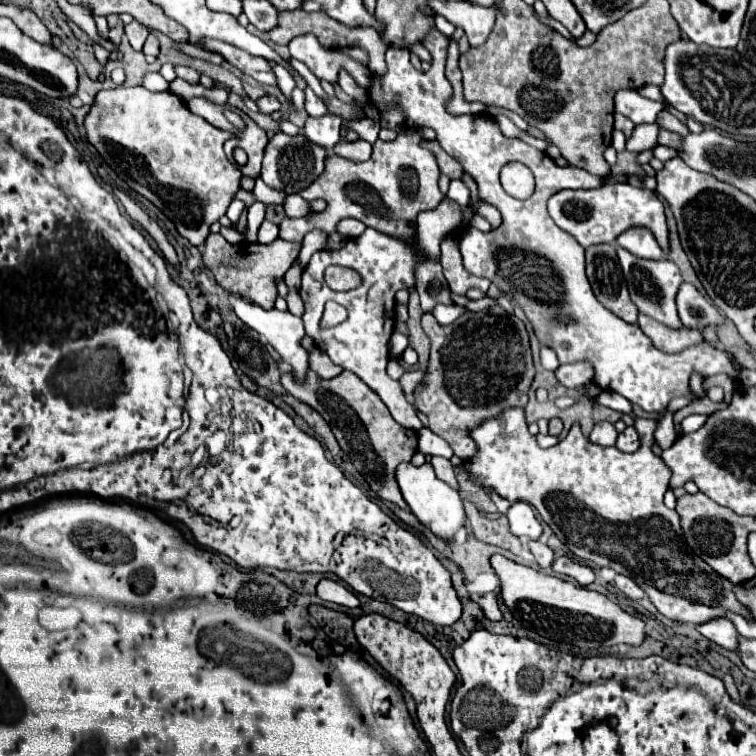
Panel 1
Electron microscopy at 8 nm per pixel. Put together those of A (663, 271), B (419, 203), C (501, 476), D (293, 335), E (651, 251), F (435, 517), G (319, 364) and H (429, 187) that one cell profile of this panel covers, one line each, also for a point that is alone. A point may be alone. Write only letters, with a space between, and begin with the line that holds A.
A
B H
C
D
E
F
G

